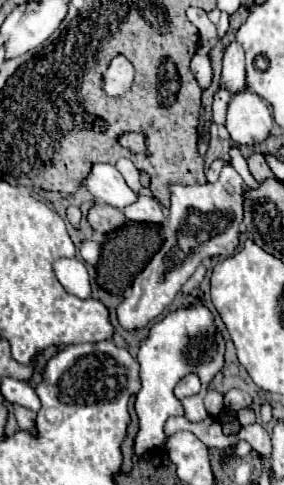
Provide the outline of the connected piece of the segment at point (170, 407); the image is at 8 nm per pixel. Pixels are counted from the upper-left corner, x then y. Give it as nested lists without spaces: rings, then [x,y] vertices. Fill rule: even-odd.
[[[192,306],[170,312],[162,322],[150,328],[150,336],[142,340],[138,350],[140,382],[142,388],[136,394],[134,410],[138,414],[138,432],[134,438],[134,456],[138,460],[148,458],[150,451],[164,448],[164,424],[170,416],[184,416],[184,408],[174,395],[178,380],[190,372],[196,372],[206,386],[216,372],[224,366],[224,340],[214,326],[214,318],[206,306]]]

